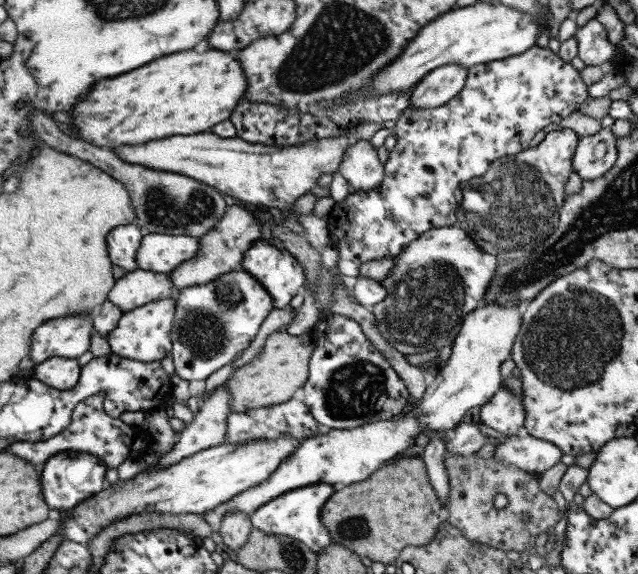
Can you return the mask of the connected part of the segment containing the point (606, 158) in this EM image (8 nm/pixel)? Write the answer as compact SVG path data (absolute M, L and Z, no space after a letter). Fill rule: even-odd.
M602 129L595 135L581 138L572 159L572 171L575 171L584 182L605 175L618 158L616 143L617 138L609 129ZM597 145L605 145L603 157L593 154Z

